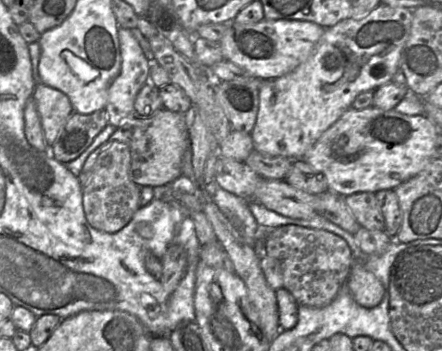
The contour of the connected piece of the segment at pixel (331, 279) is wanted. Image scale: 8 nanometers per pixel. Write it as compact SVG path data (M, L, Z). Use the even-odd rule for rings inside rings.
M284 225L270 231L265 241L265 255L280 264L283 288L290 292L298 306L323 308L345 285L355 254L343 238L331 232Z

